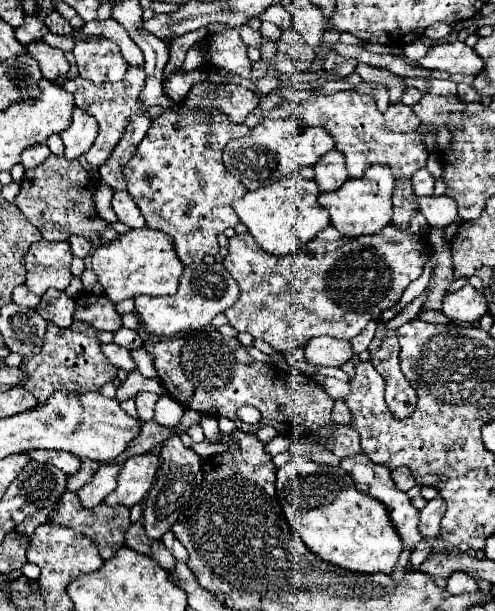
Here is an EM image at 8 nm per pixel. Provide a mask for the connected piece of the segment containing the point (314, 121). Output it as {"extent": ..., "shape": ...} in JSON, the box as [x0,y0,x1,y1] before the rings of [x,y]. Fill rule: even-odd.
{"extent":[294,91,428,229],"shape":[[[340,91],[332,95],[316,95],[308,101],[302,101],[294,105],[294,113],[306,123],[306,125],[322,125],[336,141],[336,149],[342,151],[346,157],[346,169],[350,177],[360,177],[364,169],[372,163],[390,165],[392,173],[396,177],[396,195],[392,195],[394,203],[394,225],[398,223],[400,229],[408,229],[410,215],[418,209],[416,195],[410,185],[410,177],[426,167],[428,151],[422,143],[422,137],[416,133],[420,121],[412,113],[412,109],[404,103],[390,105],[386,115],[376,109],[376,103],[368,95],[358,95],[356,91]]]}

